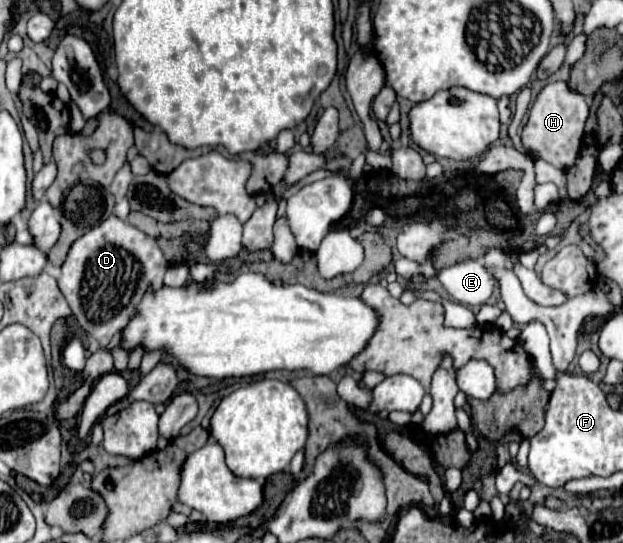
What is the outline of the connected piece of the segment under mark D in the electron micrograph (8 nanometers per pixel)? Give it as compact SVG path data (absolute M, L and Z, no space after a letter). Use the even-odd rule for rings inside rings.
M109 216L105 222L101 222L77 242L73 242L65 264L61 266L59 290L67 298L79 326L85 328L85 332L89 332L99 342L101 350L93 352L87 358L87 366L83 370L85 384L65 402L59 404L59 420L75 416L81 410L85 398L89 396L93 380L113 370L113 356L107 350L107 344L137 314L137 304L143 300L145 292L163 288L163 276L167 268L169 264L167 260L163 264L163 252L157 240L149 238L141 230L115 216Z

